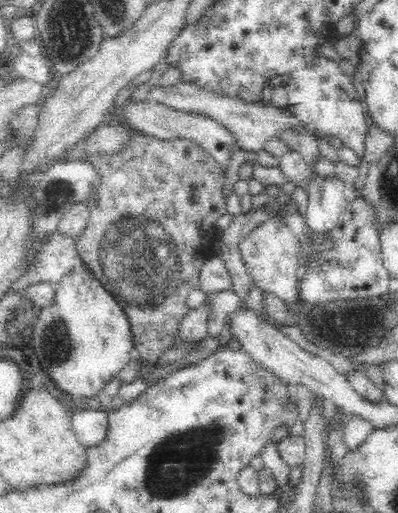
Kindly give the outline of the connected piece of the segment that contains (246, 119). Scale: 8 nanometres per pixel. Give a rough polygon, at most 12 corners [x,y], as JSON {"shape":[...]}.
{"shape":[[183,81],[147,100],[209,117],[256,153],[300,125],[288,111]]}

